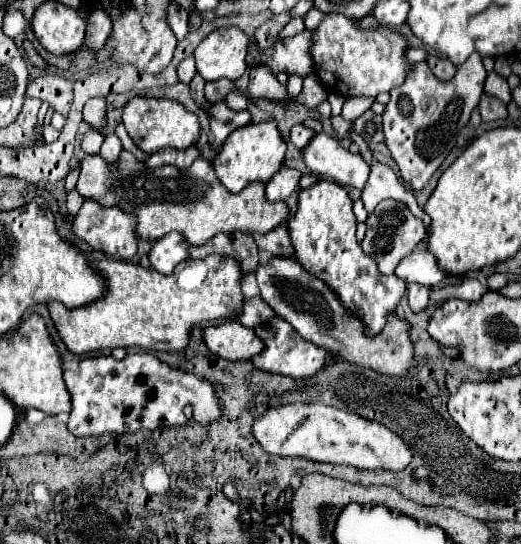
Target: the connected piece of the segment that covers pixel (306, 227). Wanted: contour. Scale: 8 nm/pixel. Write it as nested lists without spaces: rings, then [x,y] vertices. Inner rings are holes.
[[[319,180],[311,188],[303,188],[299,192],[297,210],[287,220],[287,230],[297,262],[335,292],[345,310],[365,324],[367,336],[381,332],[387,316],[395,312],[399,300],[407,292],[407,282],[395,274],[383,276],[377,262],[357,244],[353,200],[347,190],[331,180]]]

